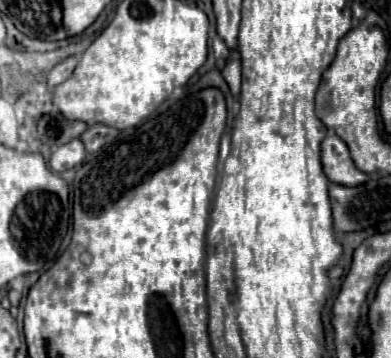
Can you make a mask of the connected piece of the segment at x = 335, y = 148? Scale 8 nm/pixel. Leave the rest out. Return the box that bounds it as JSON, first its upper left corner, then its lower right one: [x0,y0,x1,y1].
[321,134,367,186]

